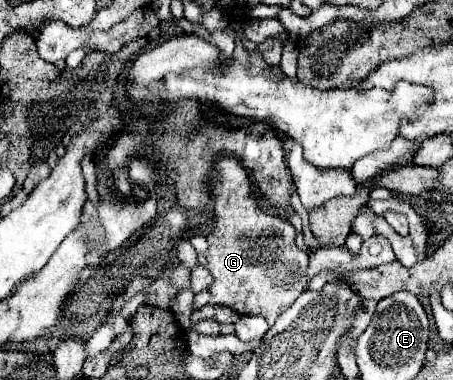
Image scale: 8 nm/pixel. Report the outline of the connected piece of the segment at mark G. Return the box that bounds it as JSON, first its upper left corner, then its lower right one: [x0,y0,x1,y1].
[206,158,308,326]

